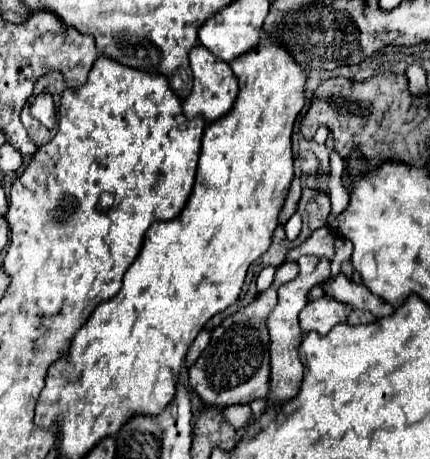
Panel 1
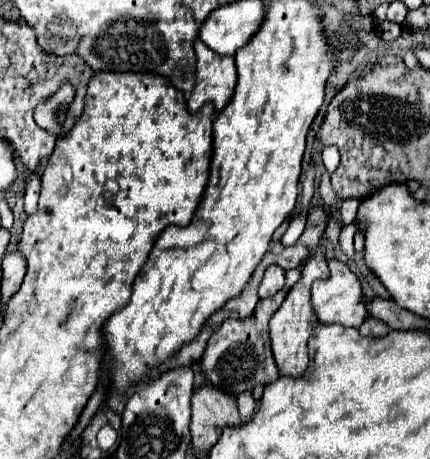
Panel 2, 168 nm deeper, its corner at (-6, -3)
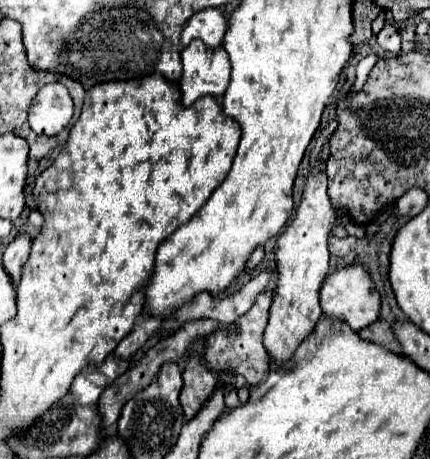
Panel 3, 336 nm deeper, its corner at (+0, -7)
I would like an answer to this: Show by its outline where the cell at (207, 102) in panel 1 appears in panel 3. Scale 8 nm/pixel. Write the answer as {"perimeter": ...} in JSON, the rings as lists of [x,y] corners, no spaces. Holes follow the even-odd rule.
{"perimeter":[[[194,41],[182,49],[182,105],[190,107],[204,95],[222,97],[230,83],[230,63],[222,47],[210,49],[202,41]]]}

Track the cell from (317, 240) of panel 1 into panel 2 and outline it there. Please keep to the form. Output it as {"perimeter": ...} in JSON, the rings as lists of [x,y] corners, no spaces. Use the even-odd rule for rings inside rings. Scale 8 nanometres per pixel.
{"perimeter":[[[338,259],[330,261],[330,277],[312,285],[312,305],[320,323],[360,327],[368,315],[358,277]]]}

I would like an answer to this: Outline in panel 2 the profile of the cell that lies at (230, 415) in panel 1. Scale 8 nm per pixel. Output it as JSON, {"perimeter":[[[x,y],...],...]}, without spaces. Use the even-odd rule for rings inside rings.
{"perimeter":[[[240,393],[238,395],[238,409],[242,415],[242,421],[248,421],[254,415],[254,399],[250,393]]]}

